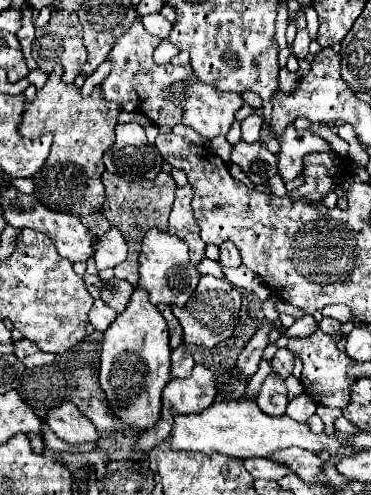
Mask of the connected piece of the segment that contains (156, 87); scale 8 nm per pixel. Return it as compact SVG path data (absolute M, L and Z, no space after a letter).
M136 19L132 27L118 39L118 43L108 53L112 71L102 81L104 99L114 101L118 105L134 101L138 111L144 113L158 127L186 125L208 139L216 135L226 135L234 121L234 113L242 107L240 95L224 93L214 89L212 85L198 81L190 64L185 67L170 63L156 65L152 59L154 49L156 49L156 37L152 37L144 29L142 21Z

